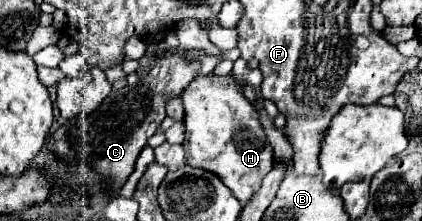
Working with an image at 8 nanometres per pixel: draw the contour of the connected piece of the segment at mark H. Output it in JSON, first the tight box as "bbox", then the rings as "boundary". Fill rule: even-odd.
{"bbox":[184,76,274,204],"boundary":[[[200,76],[184,90],[184,126],[186,126],[186,162],[194,168],[204,168],[220,176],[240,204],[260,190],[264,176],[274,166],[274,152],[266,140],[256,108],[238,90],[240,84],[228,76]]]}

